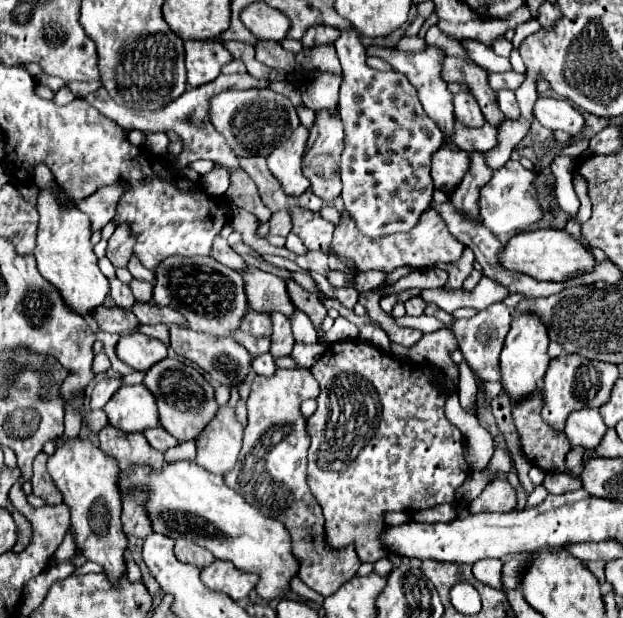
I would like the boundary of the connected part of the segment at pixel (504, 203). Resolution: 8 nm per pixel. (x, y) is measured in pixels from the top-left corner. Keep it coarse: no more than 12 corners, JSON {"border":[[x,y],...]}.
{"border":[[508,160],[480,188],[480,218],[494,234],[542,218],[536,172]]}

